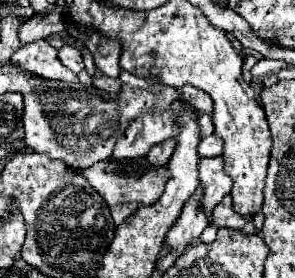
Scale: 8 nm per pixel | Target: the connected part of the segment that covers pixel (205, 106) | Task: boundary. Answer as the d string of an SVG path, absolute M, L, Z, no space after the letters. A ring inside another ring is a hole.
M183 86L183 98L201 114L211 114L213 112L213 102L209 98L209 94L205 94L203 90L195 88L195 86Z

